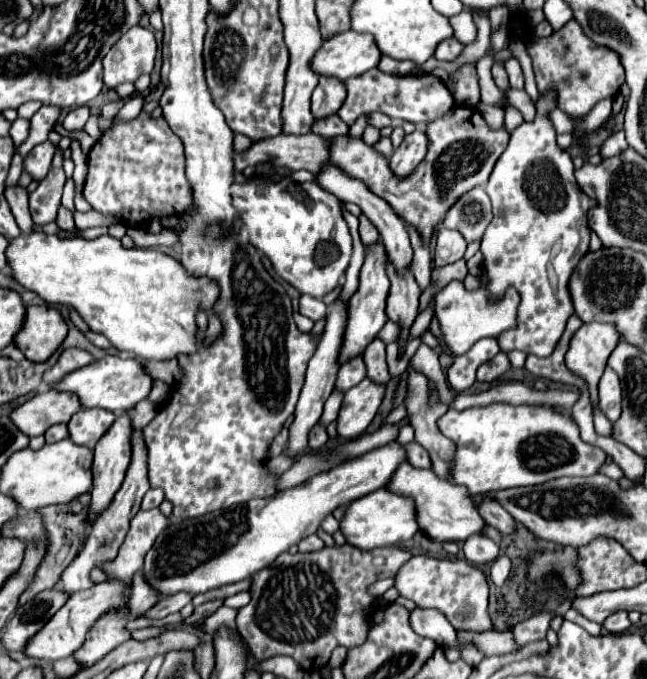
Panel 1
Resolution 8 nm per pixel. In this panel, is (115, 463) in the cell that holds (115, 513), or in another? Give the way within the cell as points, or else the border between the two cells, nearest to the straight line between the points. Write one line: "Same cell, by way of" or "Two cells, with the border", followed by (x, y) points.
Two cells, with the border (94, 518), (110, 505), (116, 492), (122, 486), (122, 482), (125, 480), (126, 472), (132, 461), (133, 429)

